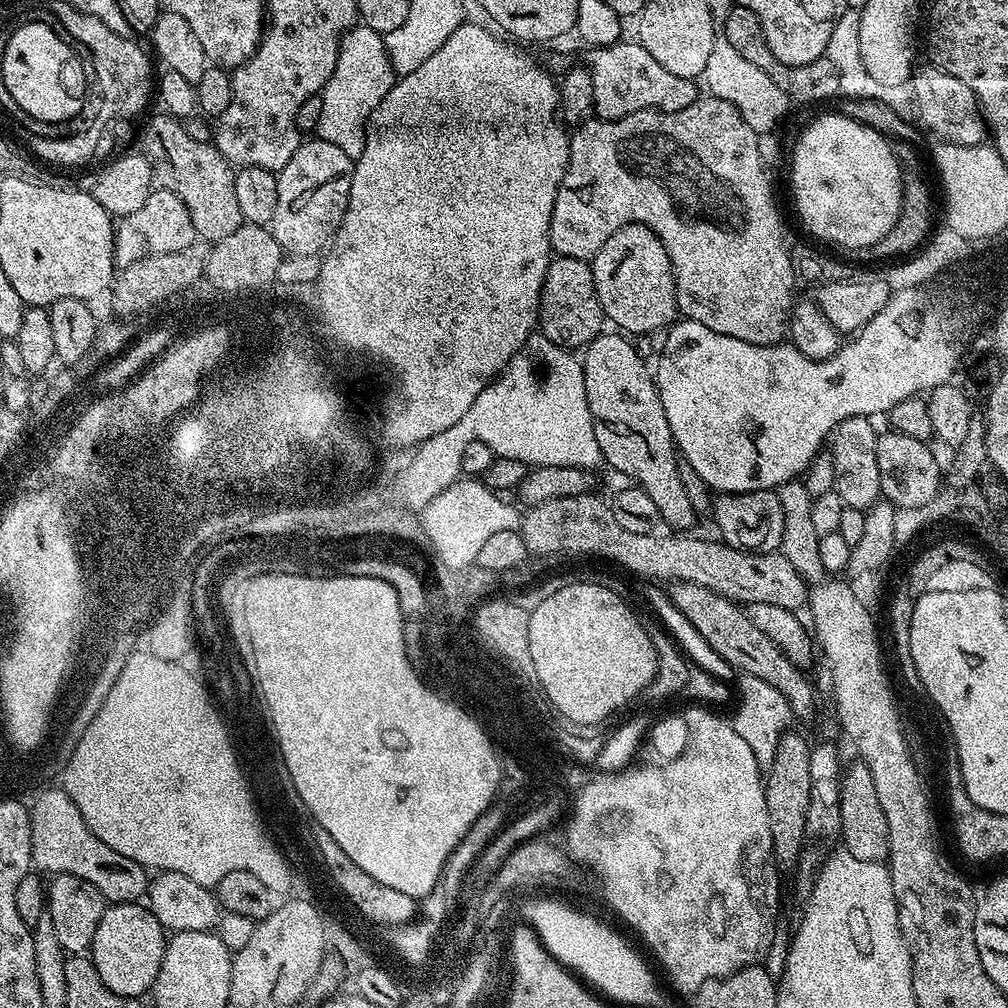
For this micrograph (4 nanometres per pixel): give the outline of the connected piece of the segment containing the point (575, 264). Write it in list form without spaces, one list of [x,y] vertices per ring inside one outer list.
[[[556,256],[549,262],[540,295],[538,328],[544,331],[541,332],[543,339],[569,350],[583,349],[605,331],[606,317],[598,302],[598,290],[594,290],[594,274],[589,261]]]

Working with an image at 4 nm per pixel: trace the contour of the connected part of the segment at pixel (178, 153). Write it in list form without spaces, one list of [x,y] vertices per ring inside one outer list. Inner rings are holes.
[[[159,115],[147,121],[147,157],[152,164],[155,187],[182,198],[201,241],[216,241],[219,237],[234,234],[234,230],[238,230],[245,221],[242,210],[238,210],[238,198],[234,191],[236,172],[229,157],[215,143],[194,142],[177,117]]]

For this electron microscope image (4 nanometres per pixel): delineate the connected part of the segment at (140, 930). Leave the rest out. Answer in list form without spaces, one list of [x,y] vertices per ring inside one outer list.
[[[140,902],[108,904],[94,934],[90,959],[98,970],[98,978],[102,978],[102,982],[110,986],[114,994],[140,998],[151,993],[152,985],[156,983],[165,943],[166,930],[152,913],[151,907]]]

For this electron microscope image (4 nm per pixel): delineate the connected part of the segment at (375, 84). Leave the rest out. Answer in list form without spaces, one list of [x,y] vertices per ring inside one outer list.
[[[362,22],[349,28],[340,38],[340,53],[334,74],[326,82],[320,96],[322,118],[318,118],[315,135],[326,142],[334,142],[334,146],[338,146],[338,150],[343,150],[348,156],[360,156],[364,149],[366,125],[397,79],[383,35],[370,30]]]

